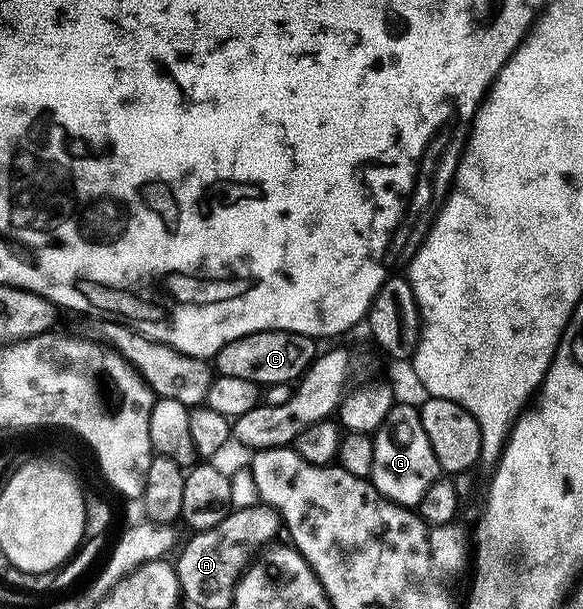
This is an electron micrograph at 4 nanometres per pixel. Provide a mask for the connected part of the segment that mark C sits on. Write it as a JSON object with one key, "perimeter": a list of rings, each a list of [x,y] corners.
{"perimeter":[[[281,329],[251,333],[234,343],[228,343],[214,358],[214,369],[219,376],[248,380],[257,387],[288,385],[299,382],[304,372],[318,356],[317,342],[306,335]]]}

